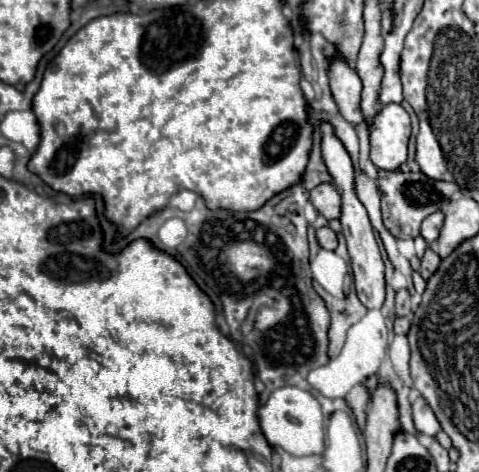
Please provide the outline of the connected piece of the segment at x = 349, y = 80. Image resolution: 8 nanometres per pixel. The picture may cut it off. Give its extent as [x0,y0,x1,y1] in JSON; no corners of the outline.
[329,57,363,127]

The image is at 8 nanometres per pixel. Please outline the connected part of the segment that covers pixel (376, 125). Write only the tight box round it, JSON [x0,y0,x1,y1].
[369,103,411,171]

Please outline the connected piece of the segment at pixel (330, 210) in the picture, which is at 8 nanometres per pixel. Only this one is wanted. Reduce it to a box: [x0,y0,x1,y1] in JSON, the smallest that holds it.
[311,183,341,219]

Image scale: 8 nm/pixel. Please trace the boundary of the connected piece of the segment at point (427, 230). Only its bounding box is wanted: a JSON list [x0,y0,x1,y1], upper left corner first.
[421,211,445,243]

